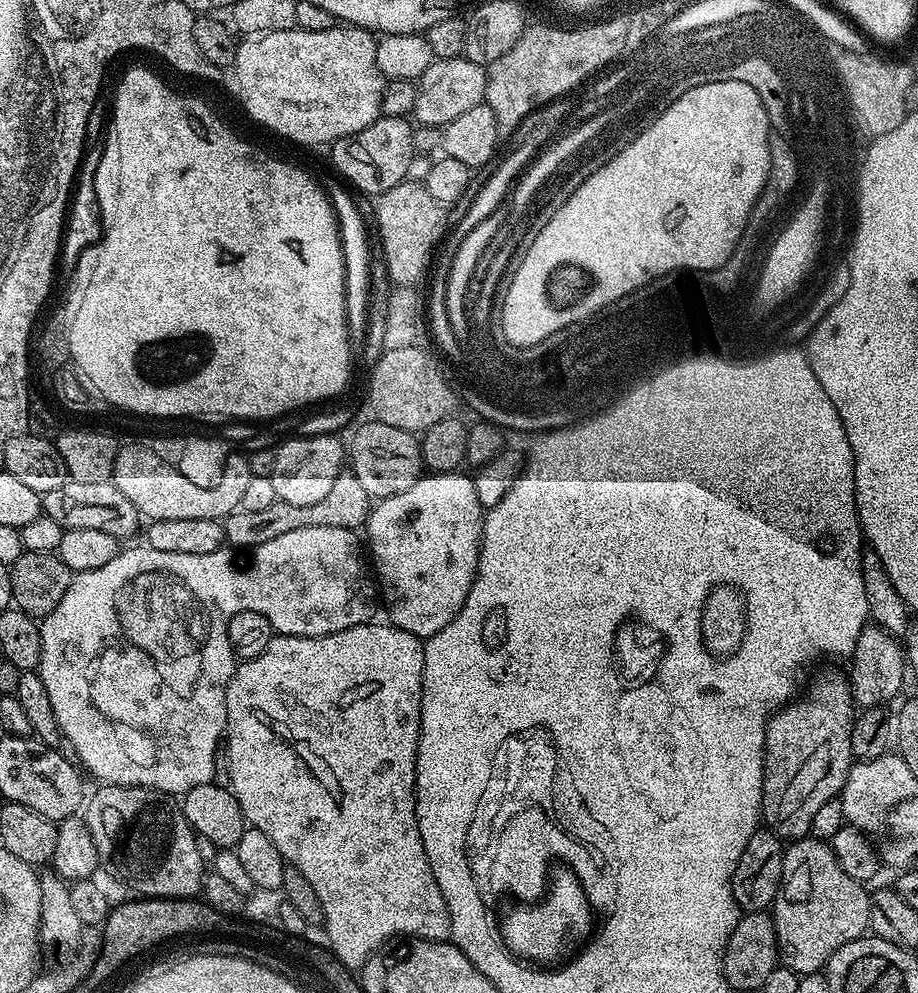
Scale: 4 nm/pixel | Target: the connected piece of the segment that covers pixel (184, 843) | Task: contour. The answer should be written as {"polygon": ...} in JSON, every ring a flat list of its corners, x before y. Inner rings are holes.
{"polygon":[[104,784,86,800,86,819,88,829,98,850,102,872,129,884,133,893,144,898,163,898,165,896,187,896,196,898,201,895,206,875,206,864,198,854,197,835,186,822,183,812,175,803,171,804,165,793,155,788,127,788,121,784]]}

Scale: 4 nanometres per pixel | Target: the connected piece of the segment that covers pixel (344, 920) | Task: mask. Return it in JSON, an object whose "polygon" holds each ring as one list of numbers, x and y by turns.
{"polygon":[[376,623,359,624,329,636,273,635,264,653,256,658,241,660,233,667,226,690,226,749,232,783,230,790,236,795,245,821,251,827,262,830,266,838,278,846,278,854,282,854,282,858,296,868,298,874,310,882,310,886,314,886,314,894,318,894,318,902,322,902,322,931,328,935,327,947,336,959,351,970,363,968,372,953,379,952,393,938,448,940,452,934,446,898,430,870,416,817,416,751,420,737,424,645,421,637,401,628,393,628,391,623]]}

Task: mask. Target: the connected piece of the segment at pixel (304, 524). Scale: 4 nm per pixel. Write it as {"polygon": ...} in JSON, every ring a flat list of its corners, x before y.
{"polygon":[[350,470,341,471,338,478,334,478,334,487,326,493,326,498,322,502,314,502,314,506,290,506,277,502,267,510,258,510,257,512,241,512,239,510,232,512,224,517,224,539,231,547,237,550,247,550,258,546,262,542,270,542,270,538,278,538,278,534,290,534,290,530,299,528,309,528,310,526,334,526,335,528,351,528,360,530,367,525,368,513,370,511,370,497,366,490,362,490,362,482]]}

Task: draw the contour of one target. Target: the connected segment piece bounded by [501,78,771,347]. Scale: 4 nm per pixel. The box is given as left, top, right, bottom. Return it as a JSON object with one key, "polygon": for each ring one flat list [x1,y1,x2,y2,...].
{"polygon":[[733,78,730,82,710,82,686,90,682,98,675,100,651,122,653,124,645,132,638,133,620,153,617,151,611,158,605,159,601,167,596,172,592,172,590,178,586,178,586,182,582,182,582,186,573,188,572,195,566,198,558,214,554,214,554,218,550,218,547,224,540,225,540,233,533,238,533,244,526,251,522,266,514,274,514,280,509,282,510,290,507,291,505,304,501,308,501,329,505,331,509,343,515,347,532,347,536,343,542,343,550,338,553,332,596,316,601,310,615,305,616,301,623,300,624,297,657,277,685,270,691,273,720,270,729,263,728,259,731,258,732,251,737,251,740,236,751,216,752,207,755,206,763,190,768,176,768,167,771,165,768,149,768,120,762,98,742,80]]}

